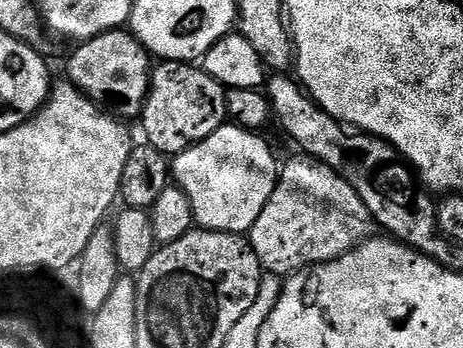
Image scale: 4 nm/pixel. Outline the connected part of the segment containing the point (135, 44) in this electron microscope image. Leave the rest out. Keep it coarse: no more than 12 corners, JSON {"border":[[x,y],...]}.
{"border":[[128,30],[86,39],[68,82],[116,118],[136,120],[151,56]]}

